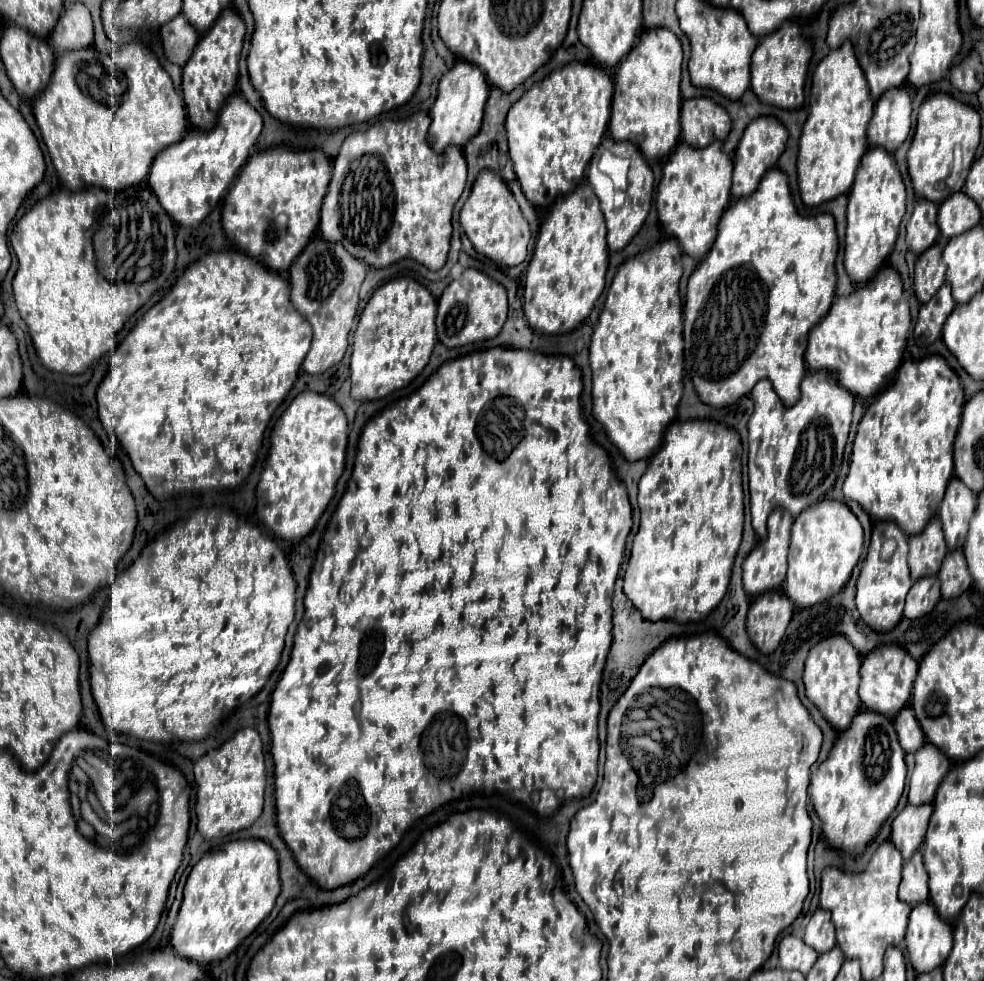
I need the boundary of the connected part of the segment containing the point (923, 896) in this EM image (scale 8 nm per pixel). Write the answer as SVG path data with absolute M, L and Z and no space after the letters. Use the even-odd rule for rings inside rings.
M916 850L912 860L904 862L900 898L912 906L928 900L928 874L922 864L922 850Z

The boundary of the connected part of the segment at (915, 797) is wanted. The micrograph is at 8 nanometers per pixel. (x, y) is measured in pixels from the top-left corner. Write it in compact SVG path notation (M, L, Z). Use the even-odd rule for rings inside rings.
M926 742L916 752L916 766L914 766L914 772L910 776L908 802L910 804L932 802L936 788L950 766L952 766L952 760L940 748Z

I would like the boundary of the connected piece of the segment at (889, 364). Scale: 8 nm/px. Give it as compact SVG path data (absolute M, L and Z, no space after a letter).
M884 266L852 294L836 296L828 314L810 330L804 358L810 370L834 370L844 388L868 398L892 384L902 362L908 330L910 308L904 298L902 278L892 266Z

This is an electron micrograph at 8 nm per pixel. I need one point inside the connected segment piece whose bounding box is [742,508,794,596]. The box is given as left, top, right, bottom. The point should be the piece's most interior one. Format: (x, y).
(764, 568)

